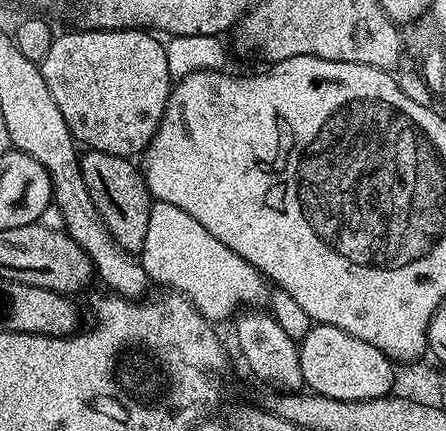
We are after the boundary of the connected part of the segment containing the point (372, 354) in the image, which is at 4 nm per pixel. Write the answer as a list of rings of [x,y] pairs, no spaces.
[[[316,324],[298,345],[304,386],[311,393],[338,401],[368,401],[393,393],[394,383],[398,378],[392,371],[393,359],[374,348],[374,344],[358,340],[358,336],[337,326]]]

